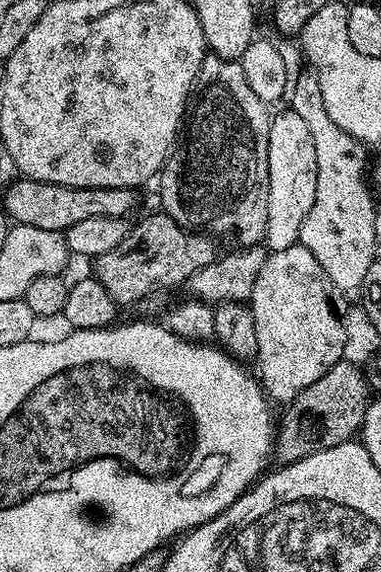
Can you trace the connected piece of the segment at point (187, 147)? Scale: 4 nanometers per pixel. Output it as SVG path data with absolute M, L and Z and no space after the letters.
M207 53L198 82L210 83L203 88L198 103L196 98L189 107L184 133L157 179L161 209L186 230L223 238L234 248L257 246L265 239L268 228L271 111L252 92L238 60Z

